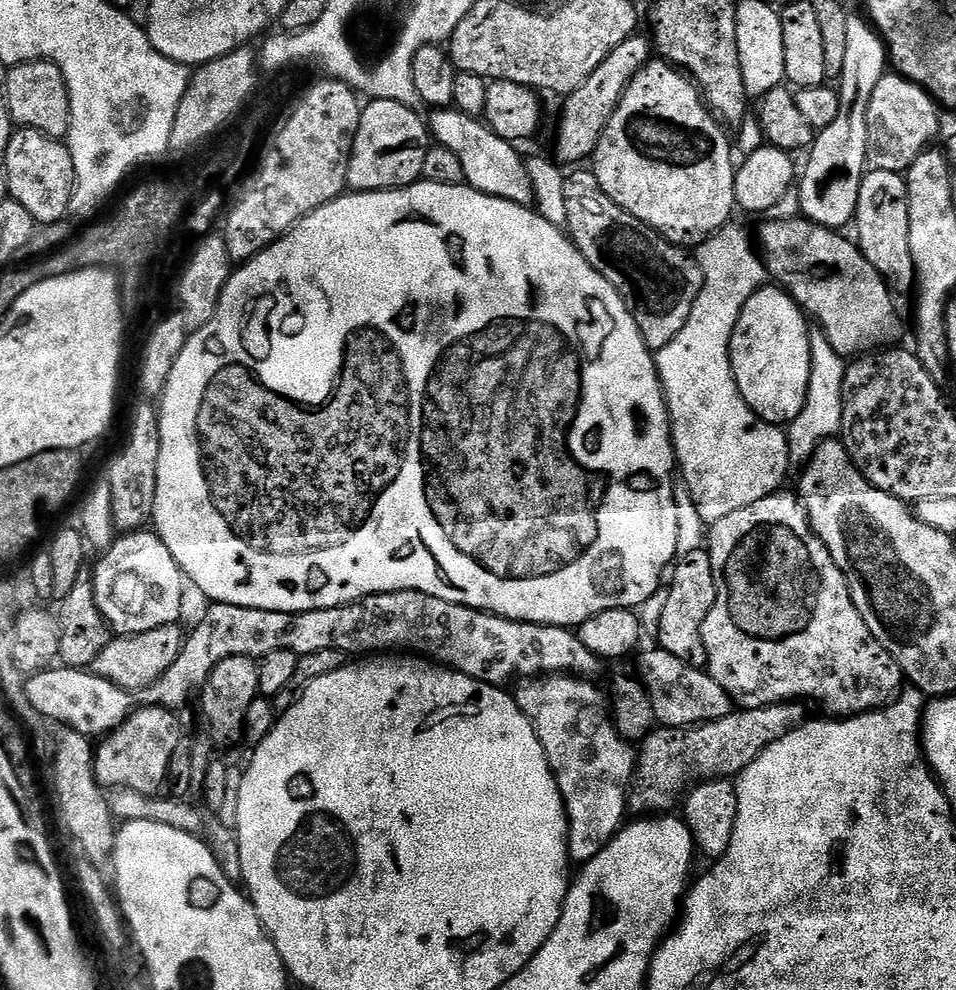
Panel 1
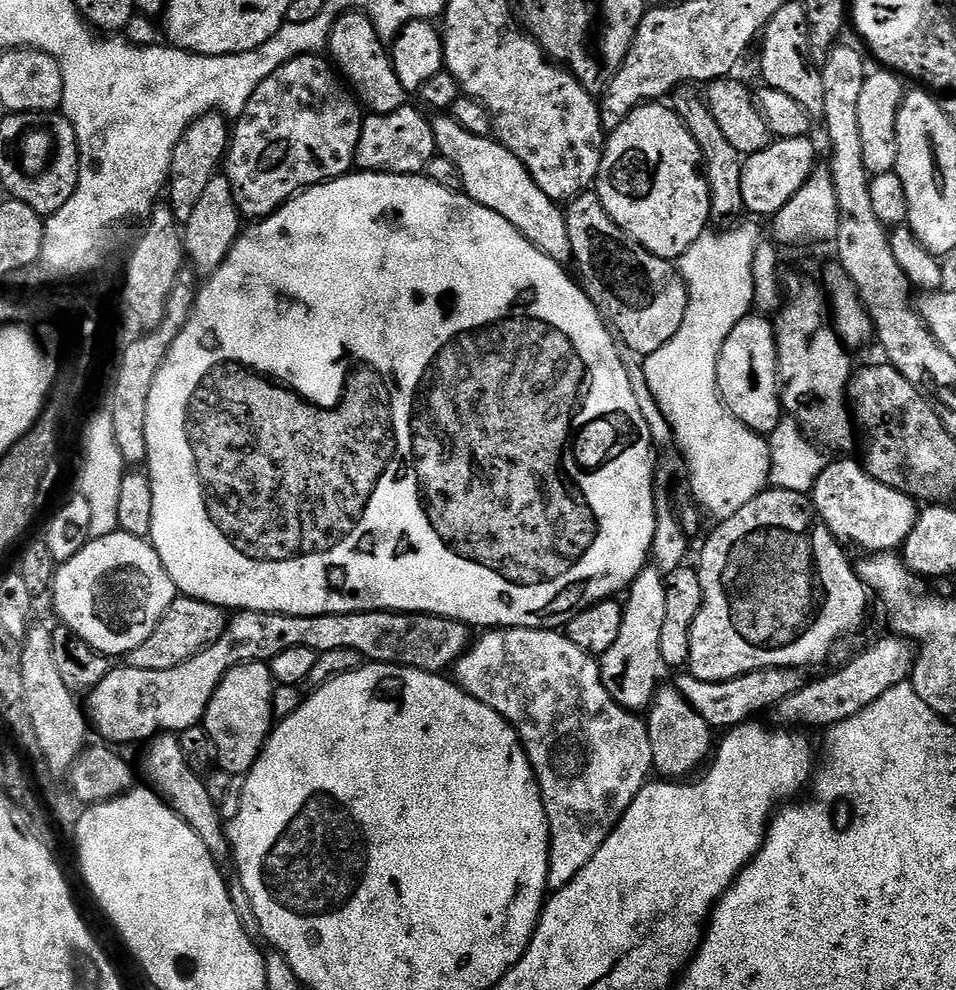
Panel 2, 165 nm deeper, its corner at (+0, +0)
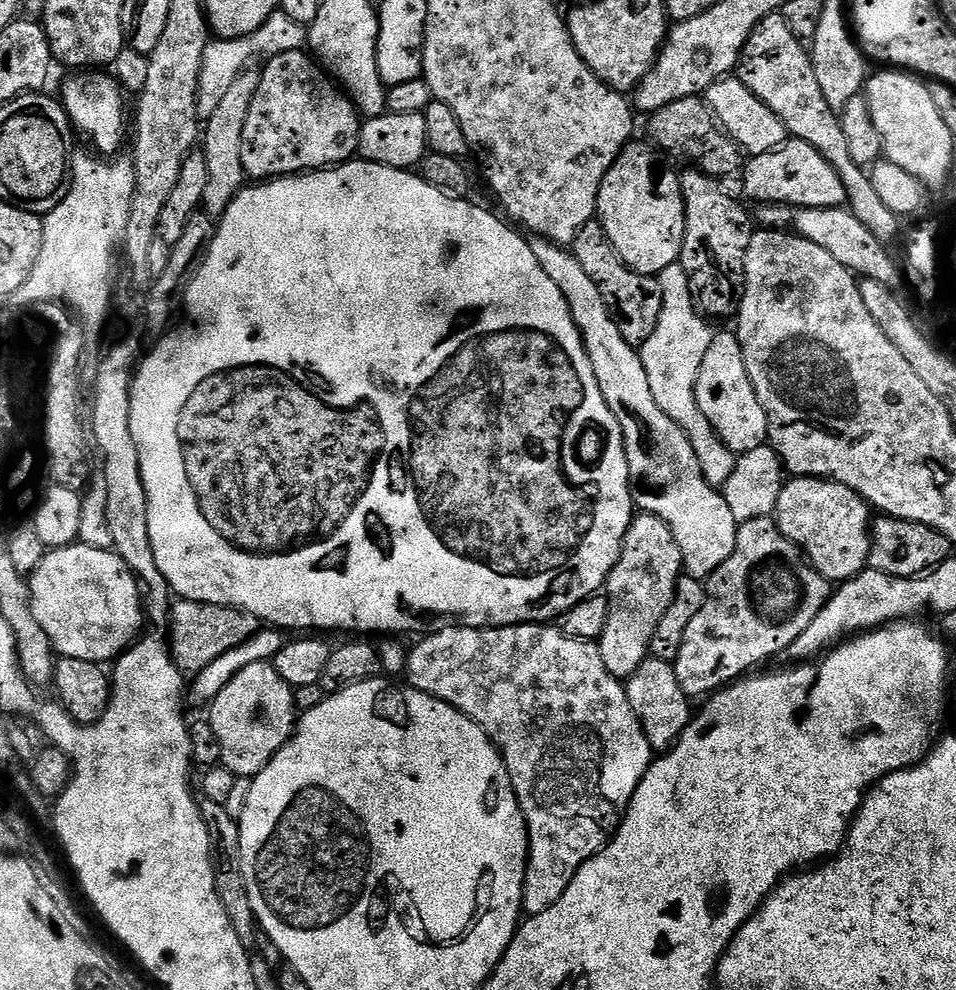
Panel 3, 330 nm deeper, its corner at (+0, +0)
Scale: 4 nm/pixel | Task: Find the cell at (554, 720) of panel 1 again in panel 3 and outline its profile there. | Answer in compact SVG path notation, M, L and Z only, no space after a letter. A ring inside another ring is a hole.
M547 623L509 624L507 628L444 627L436 630L441 632L436 632L433 636L425 635L423 637L425 640L416 649L408 652L407 683L454 706L459 712L478 722L478 726L482 726L482 730L486 730L486 734L496 744L496 749L504 755L520 809L523 810L524 820L528 823L528 869L524 879L524 912L528 916L537 916L542 914L542 910L550 910L550 906L554 906L554 902L558 902L558 898L566 894L566 886L570 886L574 874L578 874L580 867L612 839L616 829L620 827L620 821L624 819L628 803L634 798L634 790L638 790L646 770L653 762L654 751L627 700L625 685L615 680L610 670L606 670L606 662L602 662L599 643L576 640L572 636L567 636L559 627L549 626Z

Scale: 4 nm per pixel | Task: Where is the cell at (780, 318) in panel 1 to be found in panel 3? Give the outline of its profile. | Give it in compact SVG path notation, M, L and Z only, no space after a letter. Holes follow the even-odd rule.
M717 331L713 335L710 350L706 350L706 358L702 358L702 366L698 370L696 401L698 410L706 414L710 426L714 426L732 452L746 453L768 444L766 410L762 410L762 402L758 402L758 394L754 394L744 361L744 348L735 331Z

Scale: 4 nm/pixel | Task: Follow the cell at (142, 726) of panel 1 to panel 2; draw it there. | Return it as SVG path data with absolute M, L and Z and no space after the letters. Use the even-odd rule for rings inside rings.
M161 733L147 741L145 748L148 749L140 760L140 768L149 780L145 781L160 795L164 803L169 804L186 821L190 830L194 830L194 834L202 838L206 850L210 850L217 862L229 859L232 856L232 845L225 821L220 819L220 809L214 798L210 798L210 790L201 773L190 769L183 741L175 733Z

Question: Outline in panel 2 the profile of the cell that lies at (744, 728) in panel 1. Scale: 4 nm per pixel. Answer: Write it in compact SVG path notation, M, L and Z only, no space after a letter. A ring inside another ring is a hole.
M895 634L887 635L874 641L869 648L862 649L853 660L846 661L829 676L821 680L809 679L798 691L790 694L790 698L782 698L782 702L778 702L774 709L779 723L796 730L827 730L838 722L846 722L846 718L854 718L854 714L866 710L870 702L878 702L878 698L882 698L890 686L909 683L917 645Z

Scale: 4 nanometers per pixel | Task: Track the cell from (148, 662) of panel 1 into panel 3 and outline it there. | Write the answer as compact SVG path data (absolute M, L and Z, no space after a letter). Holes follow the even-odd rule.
M180 598L171 605L166 625L166 639L170 645L172 661L176 663L177 668L185 674L195 674L206 670L210 662L222 658L228 650L242 646L255 632L259 632L261 627L261 621L238 608Z

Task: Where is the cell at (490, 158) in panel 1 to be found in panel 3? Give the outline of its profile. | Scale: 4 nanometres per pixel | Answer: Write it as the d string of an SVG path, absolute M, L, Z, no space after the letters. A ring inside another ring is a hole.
M539 238L531 241L534 258L550 274L550 282L562 290L570 306L570 314L584 339L584 349L594 366L598 390L610 406L610 414L622 426L626 462L634 489L634 504L641 513L657 516L674 534L674 542L682 550L683 571L695 580L707 581L709 576L734 554L738 523L727 505L723 491L717 490L702 474L702 466L690 446L690 438L654 402L650 378L646 378L639 351L622 338L612 312L606 306L598 286L582 270L582 262L567 247Z

